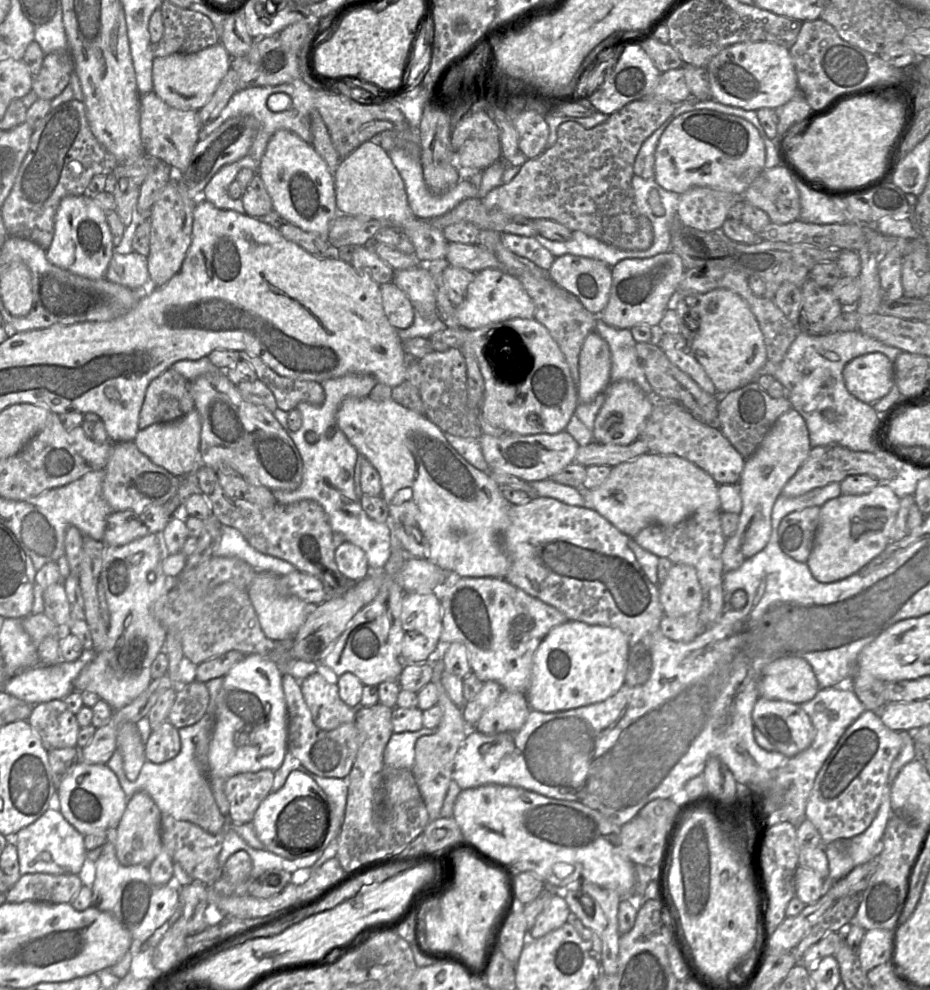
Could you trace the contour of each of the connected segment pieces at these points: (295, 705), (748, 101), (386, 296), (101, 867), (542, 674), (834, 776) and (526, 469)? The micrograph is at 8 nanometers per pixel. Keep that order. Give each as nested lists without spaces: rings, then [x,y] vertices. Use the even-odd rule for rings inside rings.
[[[289,674],[282,675],[282,688],[288,711],[287,751],[312,773],[325,778],[346,778],[355,762],[359,749],[355,722],[325,731],[318,728],[305,702],[300,682]]]
[[[767,41],[730,45],[715,55],[707,68],[712,100],[744,110],[777,109],[799,91],[790,50]]]
[[[393,282],[381,284],[380,292],[383,310],[390,325],[396,329],[410,327],[415,310],[406,294]]]
[[[116,828],[106,830],[106,840],[102,846],[101,855],[95,861],[96,871],[91,886],[91,906],[110,913],[129,931],[133,941],[129,950],[133,957],[141,950],[142,944],[155,930],[169,920],[179,904],[180,887],[175,882],[169,882],[166,885],[155,885],[146,866],[122,865],[116,857],[116,837]]]
[[[569,621],[554,627],[533,657],[527,698],[532,710],[553,713],[600,703],[625,684],[630,642],[618,628]]]
[[[865,710],[844,732],[818,772],[805,816],[821,834],[823,844],[851,839],[873,822],[881,805],[889,771],[903,747],[899,732],[888,728],[879,714]]]
[[[566,430],[557,434],[543,433],[526,436],[507,433],[502,437],[482,433],[478,442],[488,464],[489,472],[513,475],[528,483],[551,479],[552,476],[574,462],[579,447]]]

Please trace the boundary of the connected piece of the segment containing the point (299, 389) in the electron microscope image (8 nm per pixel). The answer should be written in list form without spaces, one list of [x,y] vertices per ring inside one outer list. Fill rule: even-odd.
[[[239,351],[241,360],[247,361],[255,370],[258,379],[273,393],[277,407],[289,412],[300,402],[320,405],[325,400],[325,393],[319,382],[292,379],[278,375],[259,357],[245,351]]]

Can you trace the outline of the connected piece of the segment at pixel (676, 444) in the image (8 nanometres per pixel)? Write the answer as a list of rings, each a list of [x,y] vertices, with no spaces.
[[[655,398],[638,439],[646,442],[649,453],[680,456],[704,470],[719,485],[738,485],[746,459],[720,429],[701,422],[678,402]]]

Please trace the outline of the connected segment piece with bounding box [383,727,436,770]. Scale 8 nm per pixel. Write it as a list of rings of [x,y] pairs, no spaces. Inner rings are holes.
[[[422,728],[415,732],[393,733],[386,745],[383,762],[388,769],[411,769],[415,761],[415,744],[422,736],[436,733],[436,728]]]

